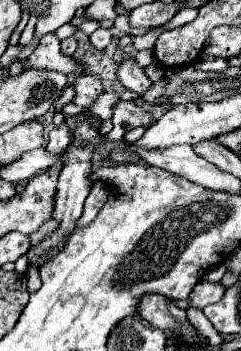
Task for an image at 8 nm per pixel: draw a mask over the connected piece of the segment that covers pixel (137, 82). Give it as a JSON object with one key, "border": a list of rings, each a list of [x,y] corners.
{"border":[[[125,56],[123,62],[119,64],[117,78],[119,78],[119,82],[123,84],[123,88],[133,90],[133,92],[137,92],[137,94],[145,94],[145,92],[151,88],[151,80],[145,76],[145,72],[143,72],[143,68],[137,64],[137,60],[131,58],[131,56]]]}

